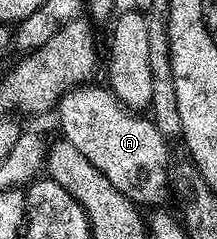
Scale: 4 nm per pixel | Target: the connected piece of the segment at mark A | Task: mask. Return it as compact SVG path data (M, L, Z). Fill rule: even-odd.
M85 85L68 91L60 99L58 112L60 111L60 127L64 130L61 131L63 138L68 139L70 145L74 145L74 149L78 149L78 153L82 153L82 157L86 157L86 161L90 161L90 165L94 165L94 169L98 169L98 173L102 173L102 177L106 177L106 181L110 181L110 185L114 185L114 189L118 189L118 193L125 195L130 202L137 205L145 205L144 203L163 204L160 202L167 195L169 198L170 195L169 140L164 139L162 133L158 133L151 118L140 113L133 113L124 104L118 102L116 96L108 90L107 86L92 86Z

